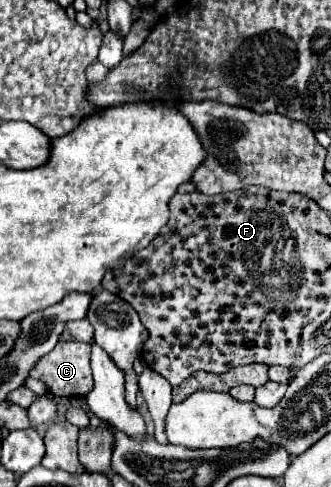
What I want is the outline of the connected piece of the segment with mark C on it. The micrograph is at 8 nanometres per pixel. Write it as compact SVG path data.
M59 342L39 364L35 364L31 376L45 382L55 396L85 396L93 388L89 356L89 344Z

